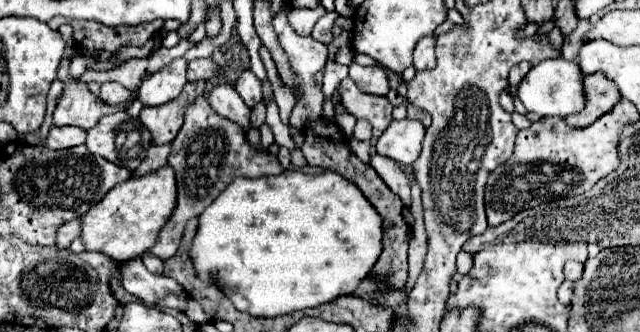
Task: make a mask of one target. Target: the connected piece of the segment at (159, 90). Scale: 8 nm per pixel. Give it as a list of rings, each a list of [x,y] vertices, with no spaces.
[[[175,58],[169,66],[143,80],[139,100],[145,106],[161,106],[175,100],[187,84],[187,64],[185,58]]]

